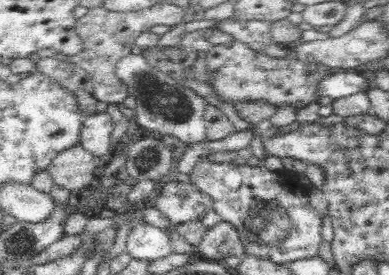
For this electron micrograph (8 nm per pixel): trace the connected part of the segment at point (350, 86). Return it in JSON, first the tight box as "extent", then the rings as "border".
{"extent":[317,70,368,100],"border":[[[336,70],[329,77],[321,80],[317,86],[317,95],[330,96],[339,100],[352,94],[357,94],[367,90],[368,79],[363,73],[349,72],[347,70]]]}

